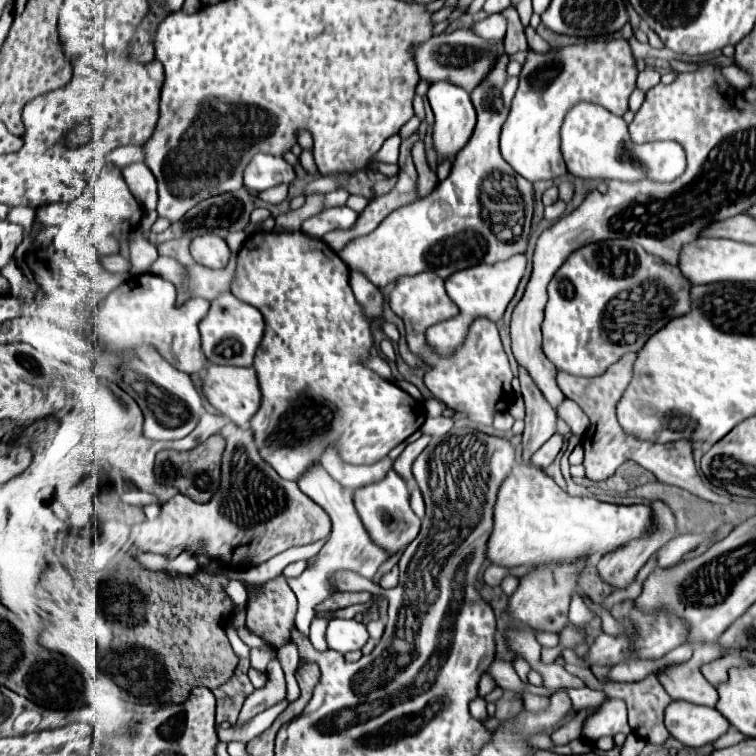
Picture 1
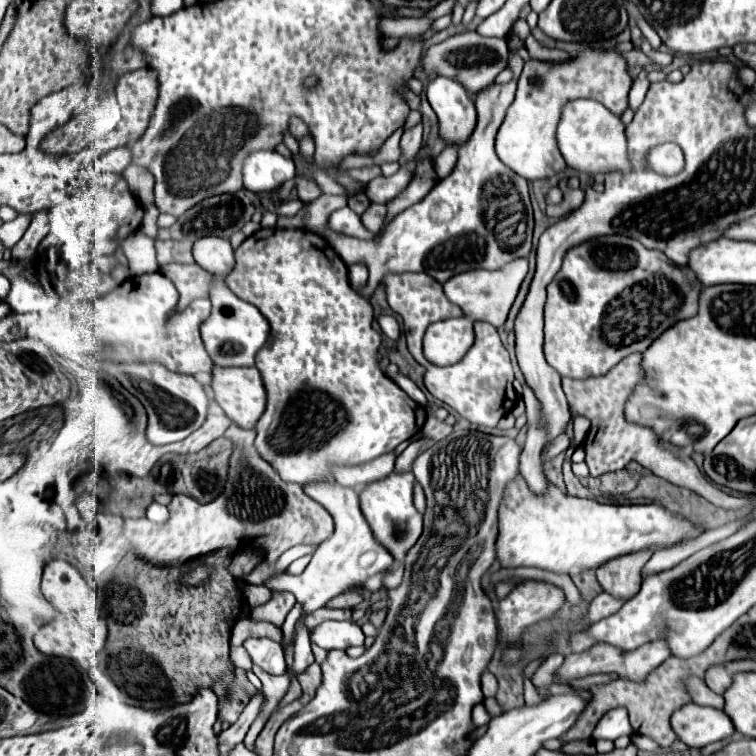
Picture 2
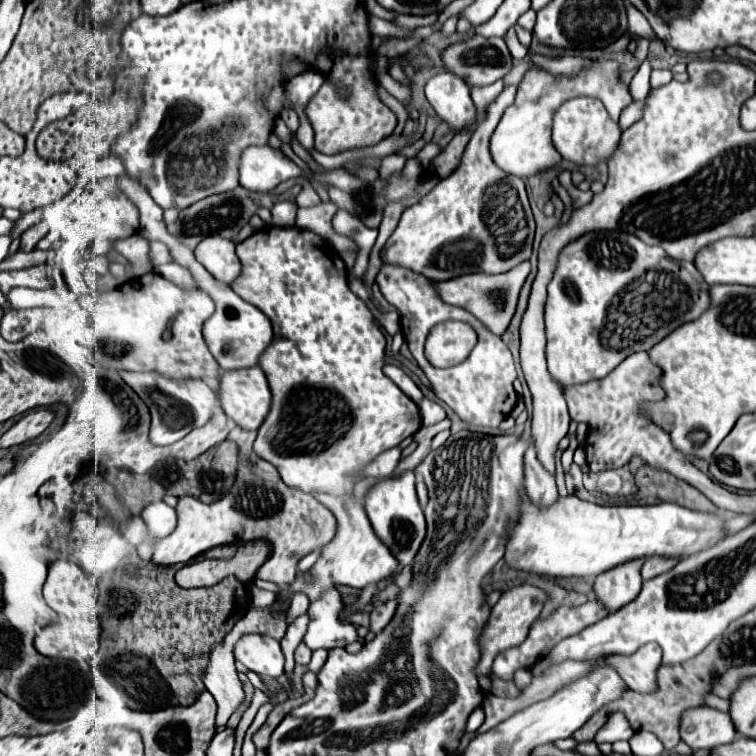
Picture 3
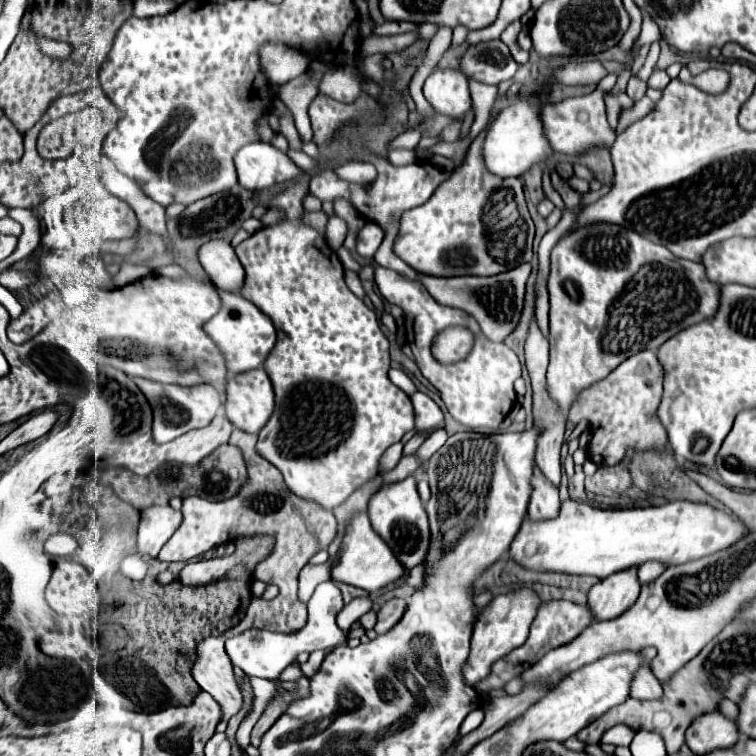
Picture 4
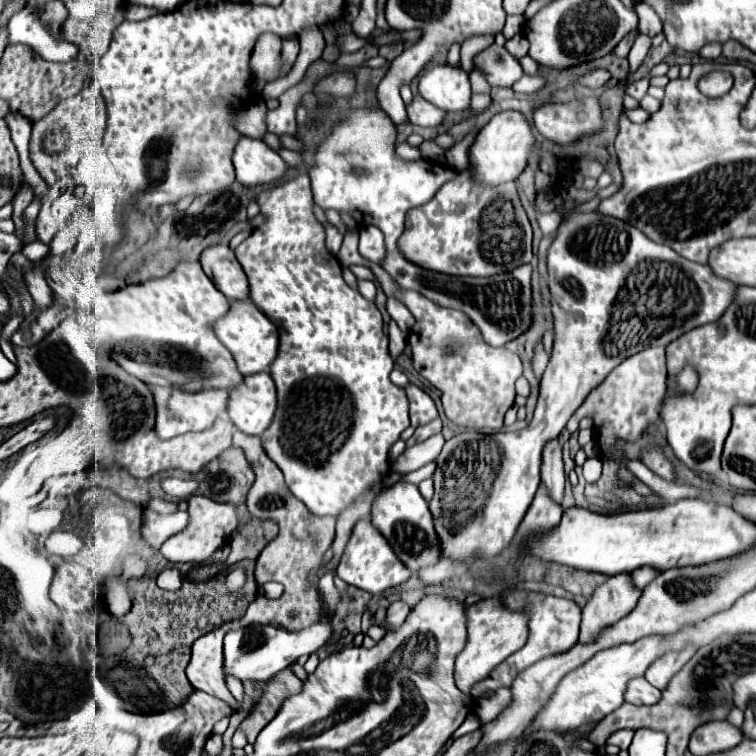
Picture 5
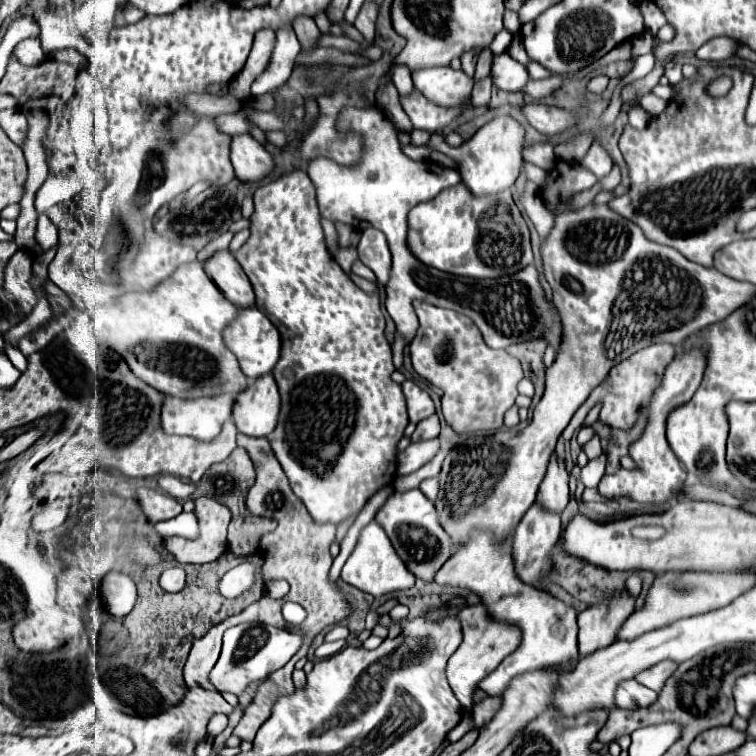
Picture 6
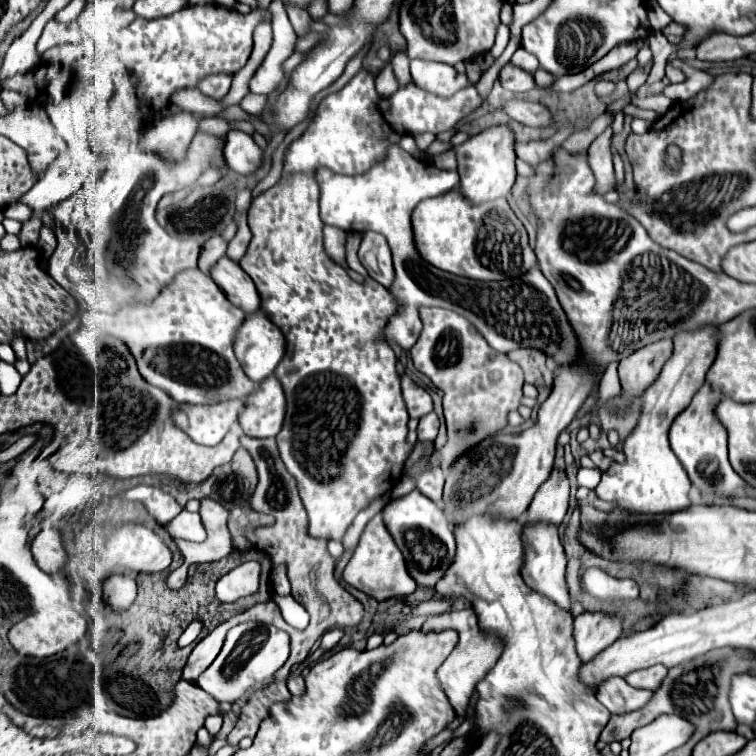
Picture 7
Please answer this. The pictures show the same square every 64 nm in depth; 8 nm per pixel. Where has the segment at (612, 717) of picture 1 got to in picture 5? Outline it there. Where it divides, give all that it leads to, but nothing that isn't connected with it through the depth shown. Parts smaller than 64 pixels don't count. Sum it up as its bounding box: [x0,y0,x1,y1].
[608,730,634,750]

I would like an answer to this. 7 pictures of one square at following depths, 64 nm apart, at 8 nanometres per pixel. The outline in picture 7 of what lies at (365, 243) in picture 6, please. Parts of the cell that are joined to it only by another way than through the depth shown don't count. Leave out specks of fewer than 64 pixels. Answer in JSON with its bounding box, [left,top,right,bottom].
[360,232,394,288]

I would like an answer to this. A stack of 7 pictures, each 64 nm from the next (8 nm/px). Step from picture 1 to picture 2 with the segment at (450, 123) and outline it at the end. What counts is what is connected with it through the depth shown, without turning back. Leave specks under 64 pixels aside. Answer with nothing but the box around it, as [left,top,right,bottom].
[426,76,476,144]

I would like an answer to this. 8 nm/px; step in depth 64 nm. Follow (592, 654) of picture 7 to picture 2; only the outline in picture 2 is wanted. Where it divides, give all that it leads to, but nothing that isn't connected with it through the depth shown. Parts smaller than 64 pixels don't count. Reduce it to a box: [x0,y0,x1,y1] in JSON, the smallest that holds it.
[596,552,652,600]

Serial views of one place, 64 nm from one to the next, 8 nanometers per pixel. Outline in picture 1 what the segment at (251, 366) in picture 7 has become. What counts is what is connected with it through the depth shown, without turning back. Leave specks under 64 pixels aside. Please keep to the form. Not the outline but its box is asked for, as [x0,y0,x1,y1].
[200,292,264,366]

